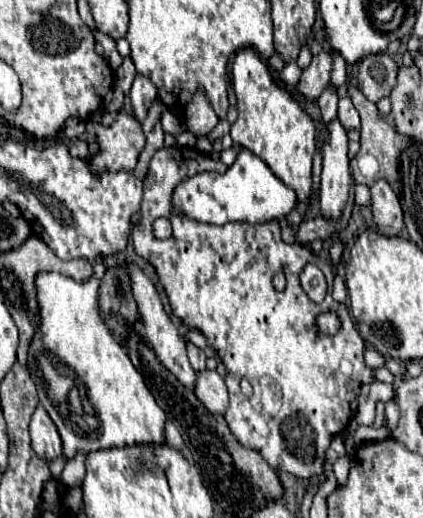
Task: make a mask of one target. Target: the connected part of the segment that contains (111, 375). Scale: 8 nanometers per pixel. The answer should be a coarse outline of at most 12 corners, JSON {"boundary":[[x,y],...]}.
{"boundary":[[36,277],[28,371],[78,451],[164,441],[164,411],[82,283]]}

